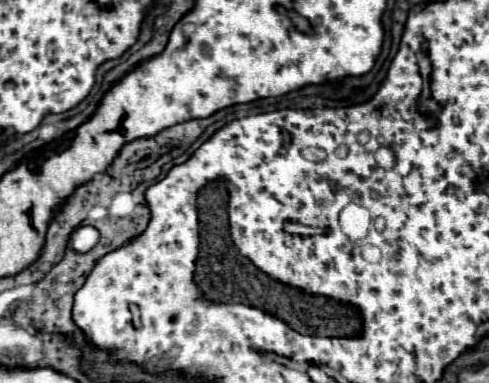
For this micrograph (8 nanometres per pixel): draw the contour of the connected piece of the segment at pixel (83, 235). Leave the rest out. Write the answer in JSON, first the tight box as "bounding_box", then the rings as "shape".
{"bounding_box":[71,225,99,253],"shape":[[[90,225],[77,227],[71,234],[72,248],[77,253],[87,253],[97,245],[99,238],[99,231],[95,227]]]}

